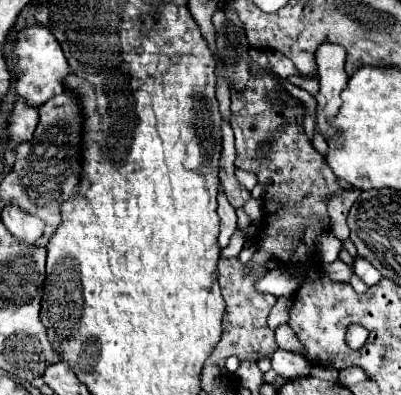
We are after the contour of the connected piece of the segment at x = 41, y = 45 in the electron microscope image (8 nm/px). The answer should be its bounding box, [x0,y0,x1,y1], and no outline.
[16,25,70,107]

